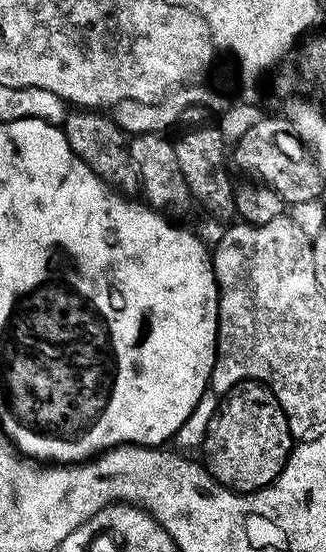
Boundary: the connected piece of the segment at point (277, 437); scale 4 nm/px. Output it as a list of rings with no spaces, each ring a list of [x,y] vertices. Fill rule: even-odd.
[[[241,381],[218,400],[211,423],[207,423],[203,464],[226,489],[258,493],[277,480],[294,444],[285,413],[270,389],[259,381]]]

